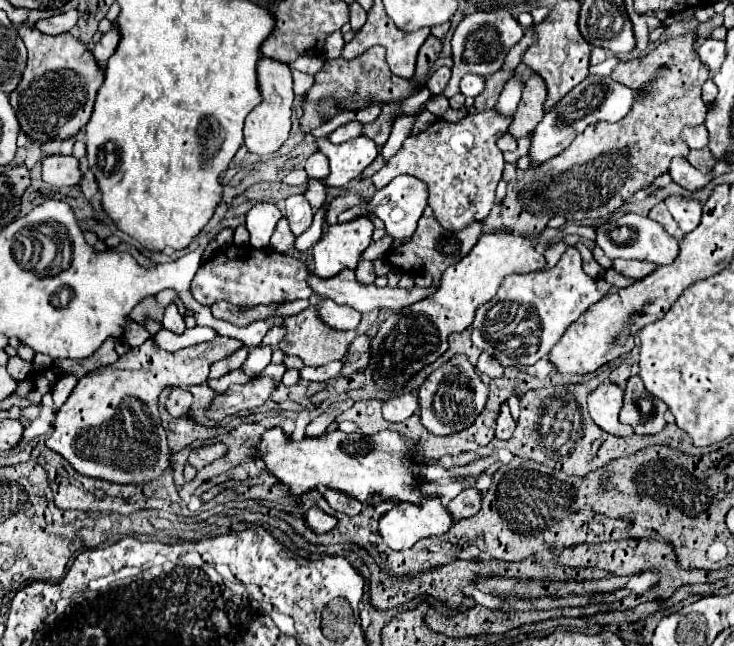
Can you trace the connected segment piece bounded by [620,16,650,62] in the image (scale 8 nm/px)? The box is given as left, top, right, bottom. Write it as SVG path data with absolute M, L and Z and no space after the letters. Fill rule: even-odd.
M630 16L630 18L632 18L632 24L634 24L634 34L636 34L636 48L626 58L620 58L620 62L642 56L646 46L648 46L648 34L650 32L648 32L648 26L646 26L646 20L638 18L638 16Z

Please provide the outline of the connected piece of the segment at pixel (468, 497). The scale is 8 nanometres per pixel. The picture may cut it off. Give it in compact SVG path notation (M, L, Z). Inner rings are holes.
M464 488L464 492L460 492L454 500L450 500L448 510L450 514L454 514L454 520L460 520L474 516L480 510L480 502L482 502L482 494L476 488Z

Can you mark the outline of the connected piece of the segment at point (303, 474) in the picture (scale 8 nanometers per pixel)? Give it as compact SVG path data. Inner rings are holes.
M276 426L262 434L256 456L264 462L266 472L282 482L290 494L304 494L318 486L328 486L368 504L376 504L384 498L396 502L420 502L422 498L414 488L416 474L404 466L412 458L410 442L388 430L376 436L334 430L316 438L306 436L296 442Z

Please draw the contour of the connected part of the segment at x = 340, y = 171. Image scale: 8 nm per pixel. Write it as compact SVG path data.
M324 136L318 138L320 152L330 160L330 174L326 176L324 184L328 188L340 188L360 176L364 168L376 158L378 148L368 136L356 136L344 144L330 144Z

